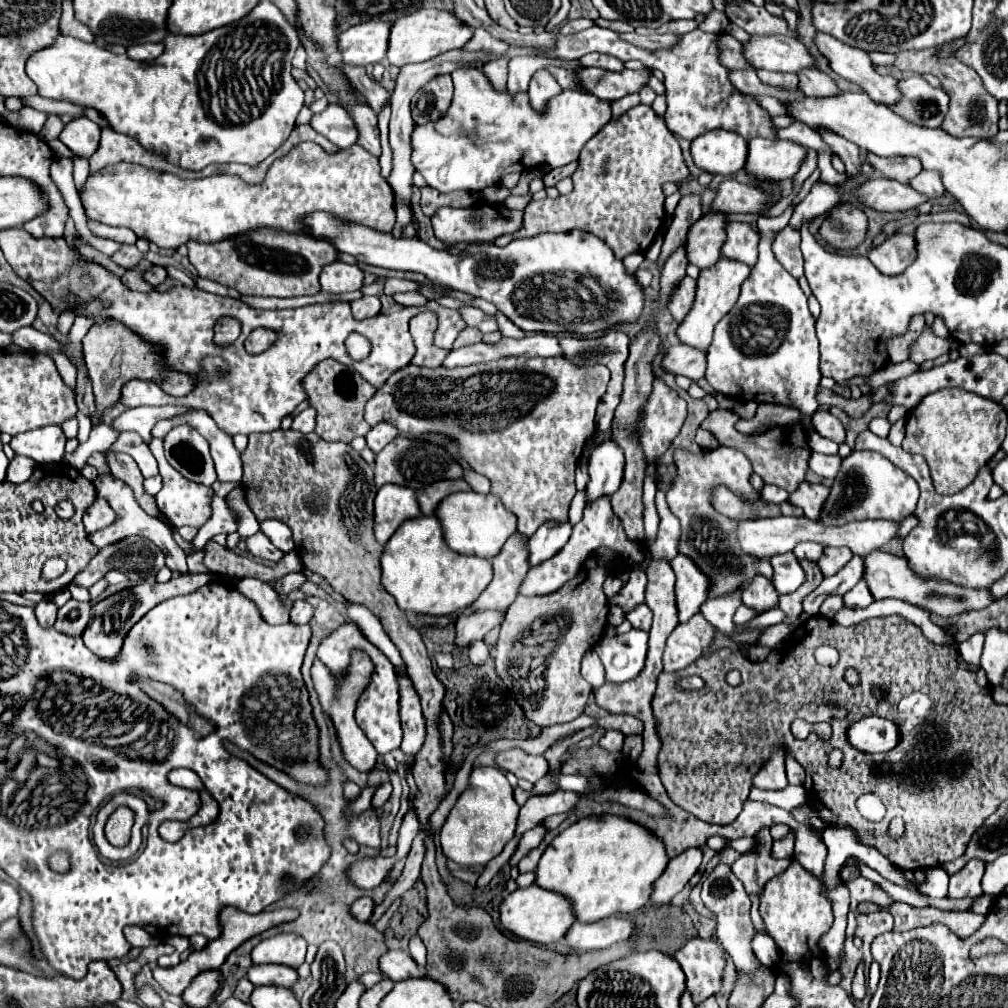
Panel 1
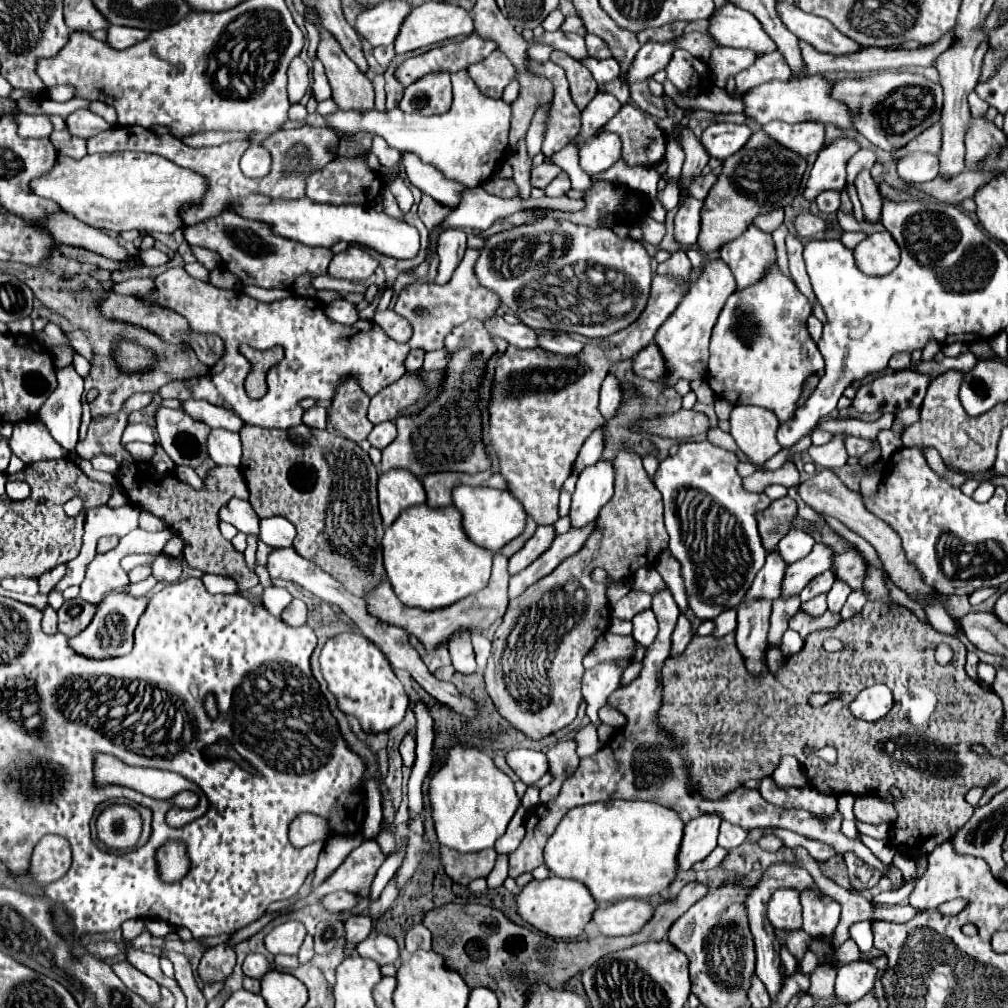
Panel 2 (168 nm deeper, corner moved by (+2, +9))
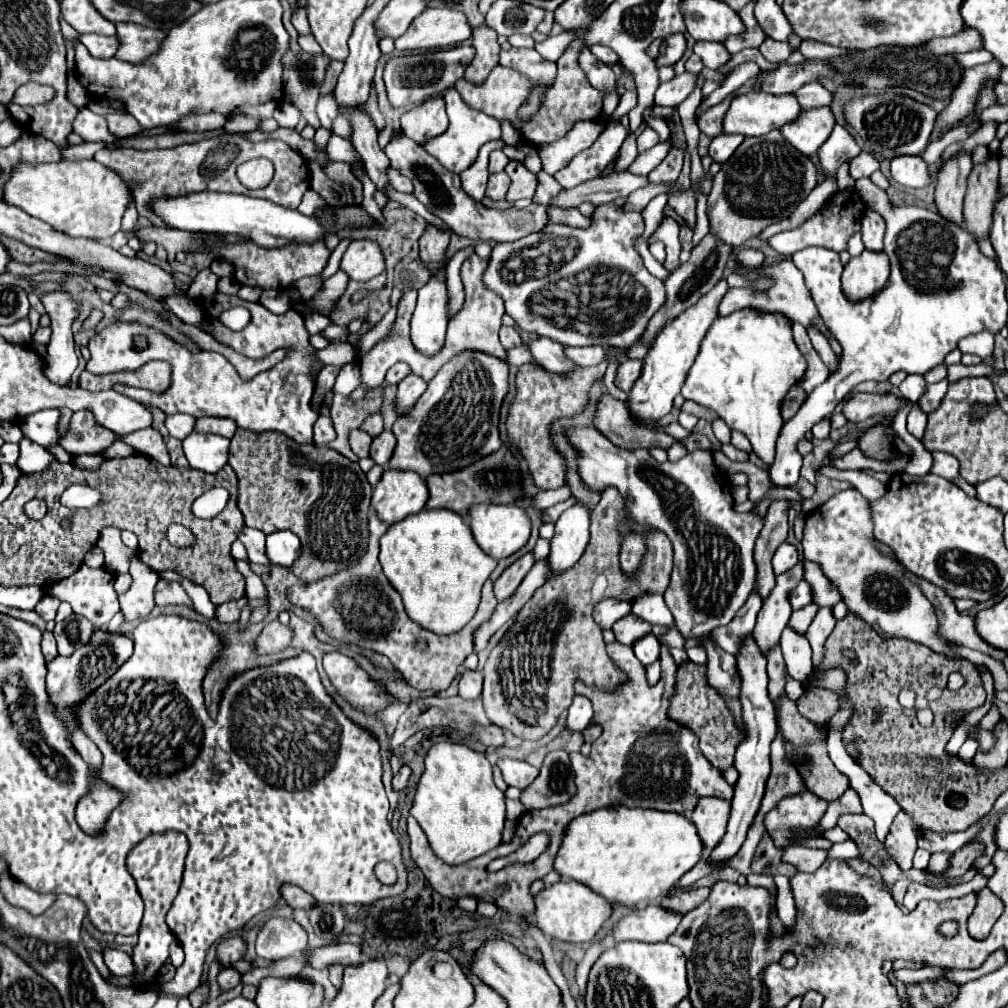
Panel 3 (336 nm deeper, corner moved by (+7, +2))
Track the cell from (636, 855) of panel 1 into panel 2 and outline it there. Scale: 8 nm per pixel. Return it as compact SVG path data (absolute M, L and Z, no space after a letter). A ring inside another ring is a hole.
M605 801L605 803L581 805L571 809L557 825L555 833L551 835L545 847L545 865L557 877L569 877L581 881L591 891L591 895L599 905L607 905L629 897L645 899L651 895L659 895L675 881L679 873L677 855L681 849L683 827L685 823L681 821L681 817L659 803Z

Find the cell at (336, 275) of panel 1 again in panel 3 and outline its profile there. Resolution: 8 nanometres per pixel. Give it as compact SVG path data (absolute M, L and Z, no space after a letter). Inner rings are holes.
M358 240L352 242L344 252L340 270L346 272L350 280L366 282L384 272L384 256L374 242Z

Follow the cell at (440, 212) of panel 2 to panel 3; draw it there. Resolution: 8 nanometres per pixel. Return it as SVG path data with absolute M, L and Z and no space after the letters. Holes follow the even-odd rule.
M428 224L424 234L420 236L420 256L432 272L444 266L446 262L444 250L448 246L448 240L450 240L450 230L442 230L434 224Z

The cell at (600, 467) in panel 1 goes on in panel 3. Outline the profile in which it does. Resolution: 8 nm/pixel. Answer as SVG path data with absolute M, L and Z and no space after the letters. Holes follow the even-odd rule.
M572 504L556 522L556 534L548 554L552 576L574 566L582 556L582 550L590 538L590 514L592 508L586 504Z

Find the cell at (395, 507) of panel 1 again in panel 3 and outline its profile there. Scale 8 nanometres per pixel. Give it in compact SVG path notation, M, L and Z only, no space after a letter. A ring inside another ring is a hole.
M386 468L372 494L372 508L388 526L416 514L428 500L426 482L416 472Z

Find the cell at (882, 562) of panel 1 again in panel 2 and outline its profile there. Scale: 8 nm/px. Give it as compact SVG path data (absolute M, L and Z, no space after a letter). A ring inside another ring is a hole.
M849 549L845 553L839 553L839 555L833 555L833 573L835 573L835 579L847 583L853 591L859 591L859 583L863 583L863 557Z

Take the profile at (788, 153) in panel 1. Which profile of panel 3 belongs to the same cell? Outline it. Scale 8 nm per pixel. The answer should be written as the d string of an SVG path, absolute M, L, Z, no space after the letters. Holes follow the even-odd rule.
M830 108L802 110L798 120L780 128L782 136L804 156L812 156L830 136L834 128L834 116Z

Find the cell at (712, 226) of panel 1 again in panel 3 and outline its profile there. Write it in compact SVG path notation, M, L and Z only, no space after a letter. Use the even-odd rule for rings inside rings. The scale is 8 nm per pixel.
M778 130L764 136L746 138L742 146L726 160L712 180L708 194L710 234L732 248L760 234L766 226L788 218L796 206L816 186L816 168L810 158L792 148Z

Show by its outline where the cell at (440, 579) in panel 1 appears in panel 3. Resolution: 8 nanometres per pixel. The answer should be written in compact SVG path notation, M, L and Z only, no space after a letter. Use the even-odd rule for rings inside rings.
M422 510L418 514L406 516L398 524L392 524L380 538L380 564L390 584L402 596L406 614L416 624L436 634L452 634L470 622L480 602L480 590L496 568L496 560L484 554L474 542L466 520L450 510Z

